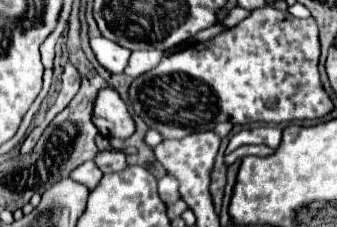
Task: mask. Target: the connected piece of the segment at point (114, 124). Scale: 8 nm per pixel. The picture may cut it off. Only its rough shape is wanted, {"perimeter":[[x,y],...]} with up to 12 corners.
{"perimeter":[[117,90],[95,96],[93,124],[107,138],[129,138],[135,124]]}

